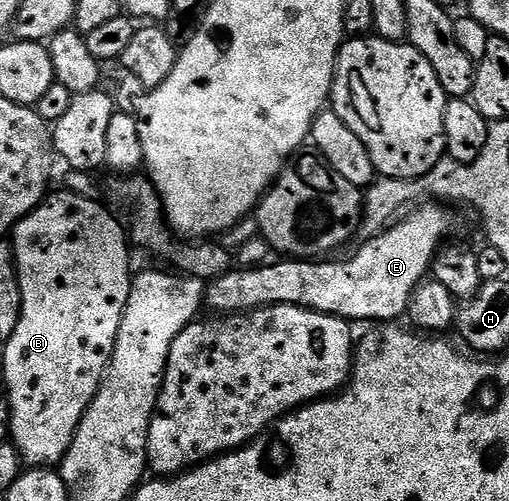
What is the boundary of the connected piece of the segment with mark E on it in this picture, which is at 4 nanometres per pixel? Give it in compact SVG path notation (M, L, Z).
M428 204L411 209L416 211L408 210L394 225L368 238L367 244L351 260L323 263L327 261L288 258L279 261L283 263L268 262L250 269L239 269L243 271L232 269L221 278L210 280L205 291L206 306L211 306L215 313L242 313L259 307L275 307L279 303L293 303L296 307L308 307L311 311L336 315L348 321L398 320L395 318L406 312L415 287L430 272L436 251L444 246L447 227L455 223L454 217L447 215L446 206Z

